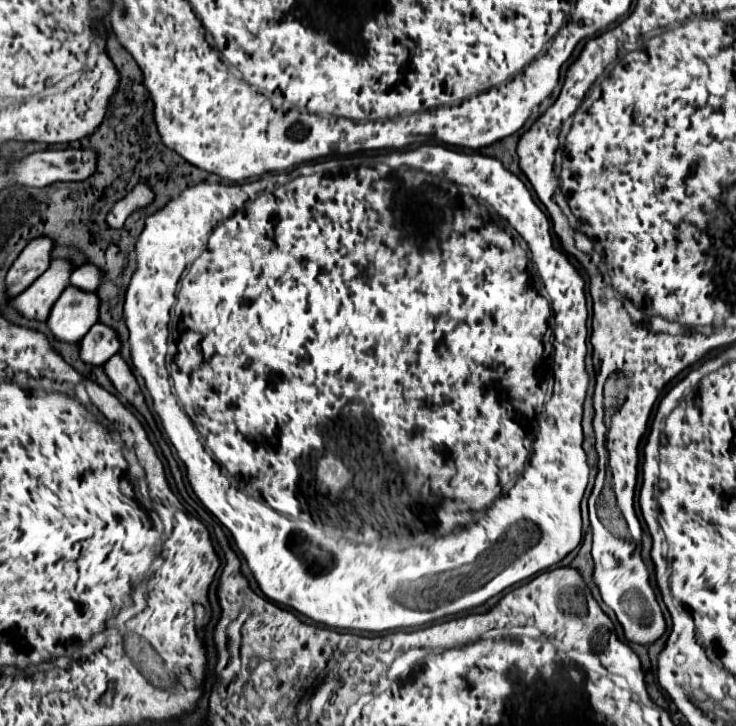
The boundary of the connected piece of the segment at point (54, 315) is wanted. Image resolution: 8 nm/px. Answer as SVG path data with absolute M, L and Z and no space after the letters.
M67 287L55 301L47 327L57 341L79 343L83 335L97 323L99 299L95 293Z

